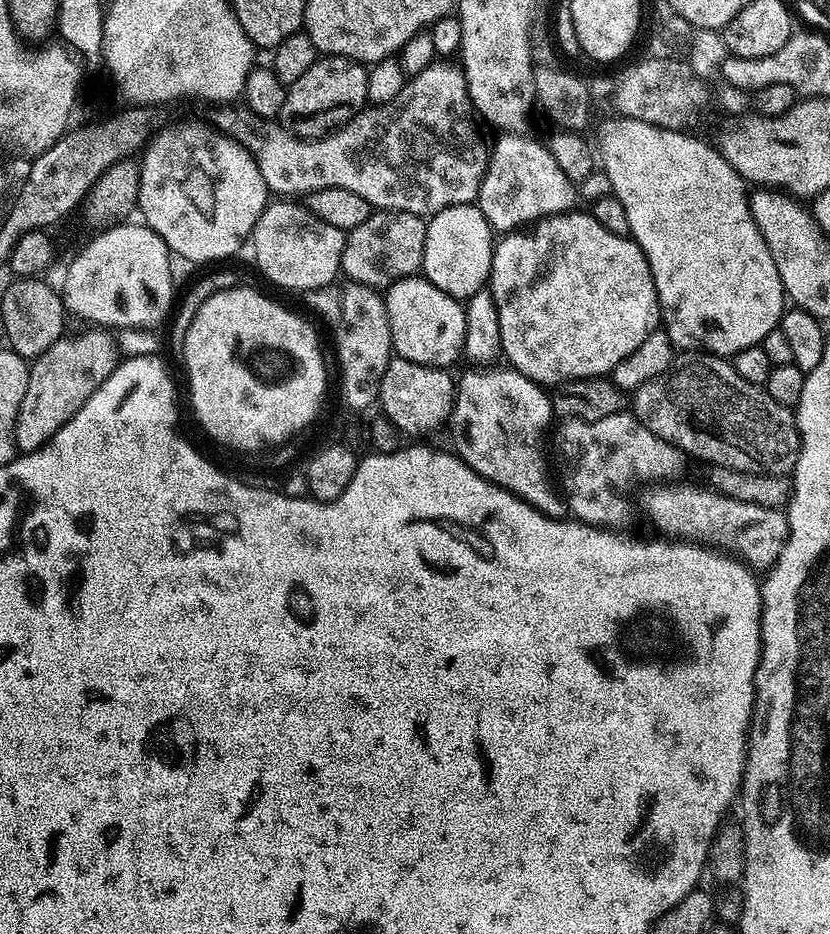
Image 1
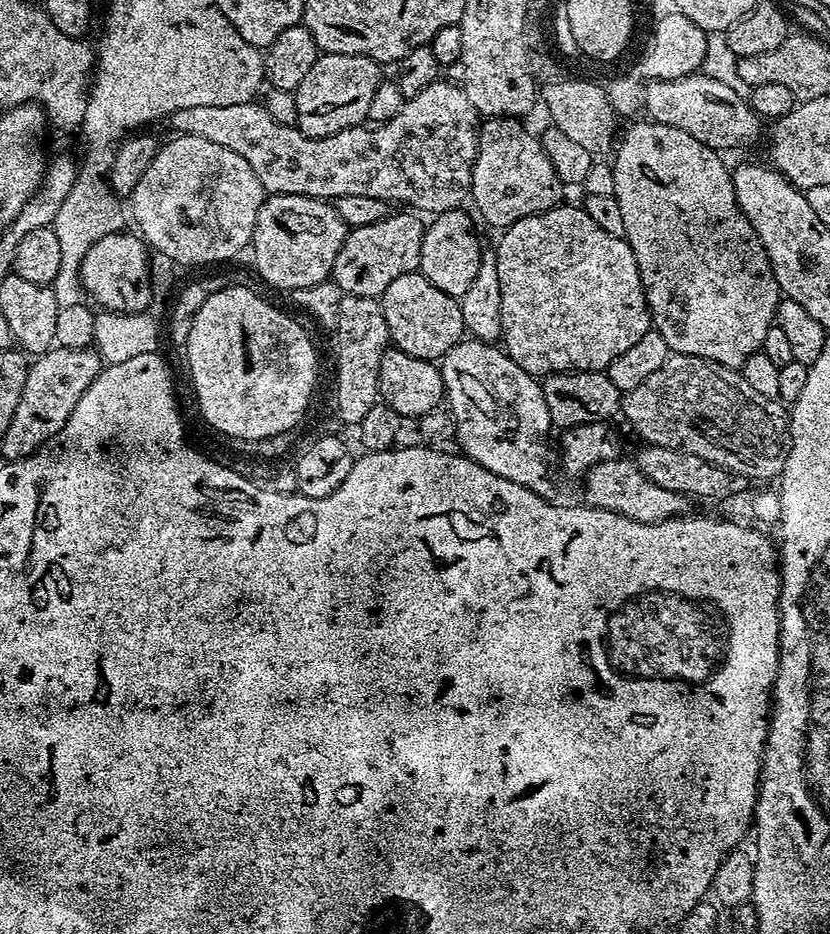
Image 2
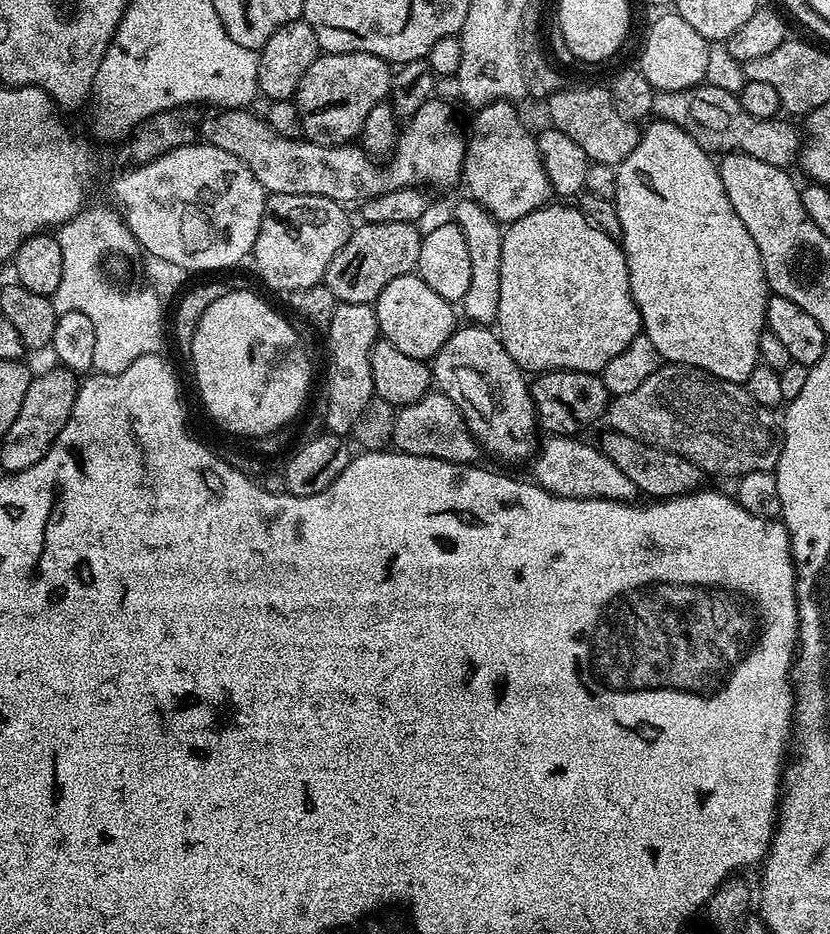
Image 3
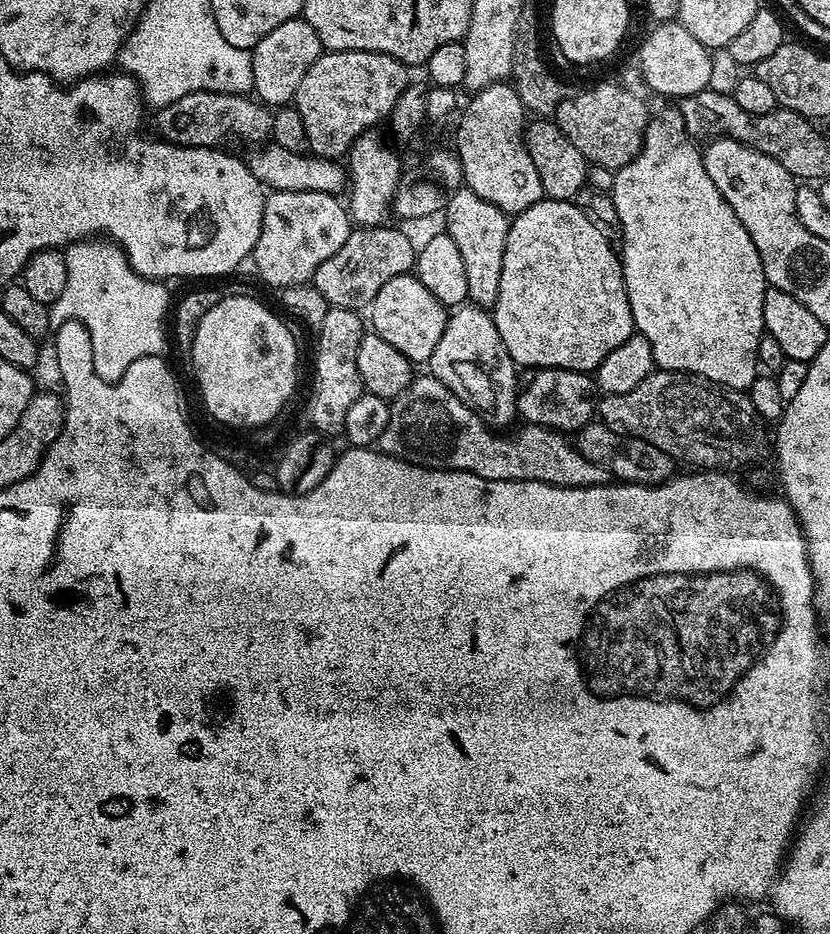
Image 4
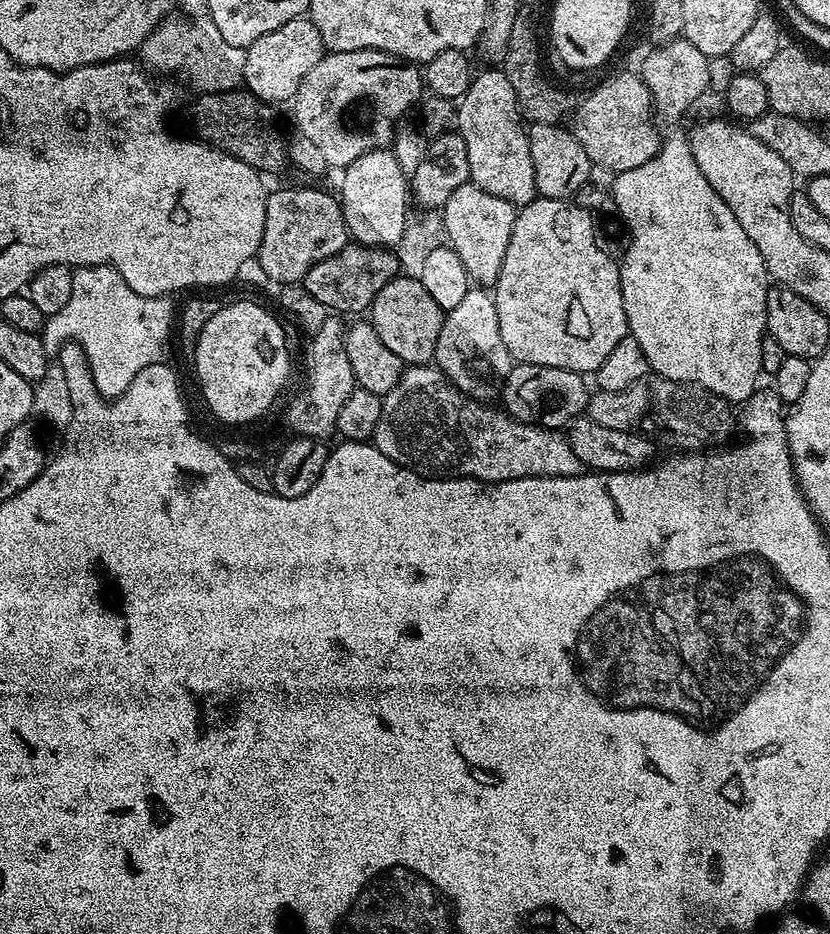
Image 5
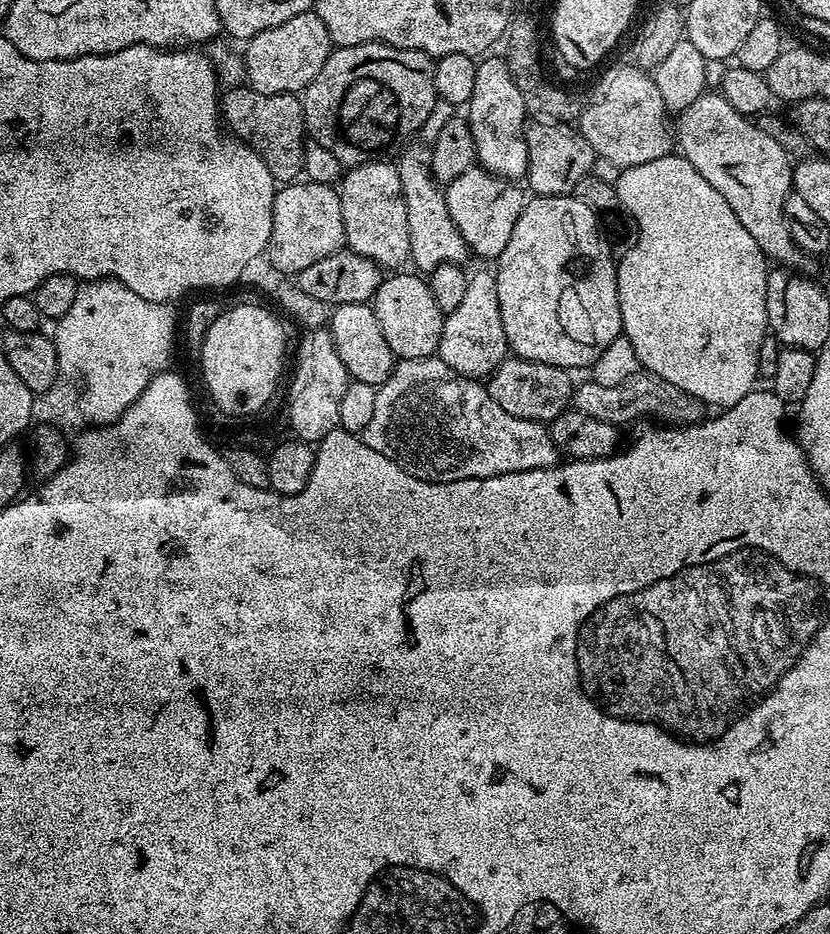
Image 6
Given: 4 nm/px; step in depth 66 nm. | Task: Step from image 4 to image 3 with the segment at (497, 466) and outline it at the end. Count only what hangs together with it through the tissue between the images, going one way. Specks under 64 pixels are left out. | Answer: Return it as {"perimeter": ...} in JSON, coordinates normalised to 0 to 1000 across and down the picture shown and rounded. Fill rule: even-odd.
{"perimeter":[[[518,418],[504,430],[488,433],[478,440],[471,479],[480,484],[499,486],[500,488],[517,488],[548,497],[573,497],[577,494],[577,488],[581,488],[581,481],[573,474],[573,468],[561,456],[552,435],[547,435],[547,430],[542,430],[542,426],[537,426],[534,420],[529,418]],[[694,467],[654,468],[648,483],[640,489],[640,513],[658,524],[665,531],[692,533],[693,535],[751,535],[761,537],[767,534],[769,526],[764,516],[735,495],[717,479],[702,475]]]}

